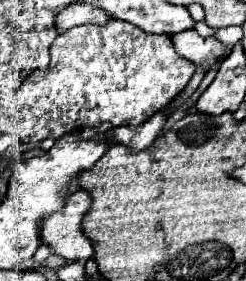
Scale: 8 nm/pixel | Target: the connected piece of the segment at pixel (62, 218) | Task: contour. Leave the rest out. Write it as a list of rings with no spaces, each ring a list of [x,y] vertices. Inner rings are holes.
[[[83,189],[69,195],[65,201],[65,211],[49,215],[41,223],[41,241],[51,247],[53,253],[69,261],[85,261],[93,257],[93,245],[81,229],[81,219],[89,207],[89,193]]]

